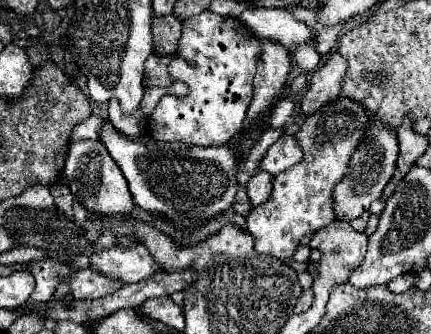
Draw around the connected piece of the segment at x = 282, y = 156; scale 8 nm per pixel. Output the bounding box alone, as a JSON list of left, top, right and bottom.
[259,136,303,176]

